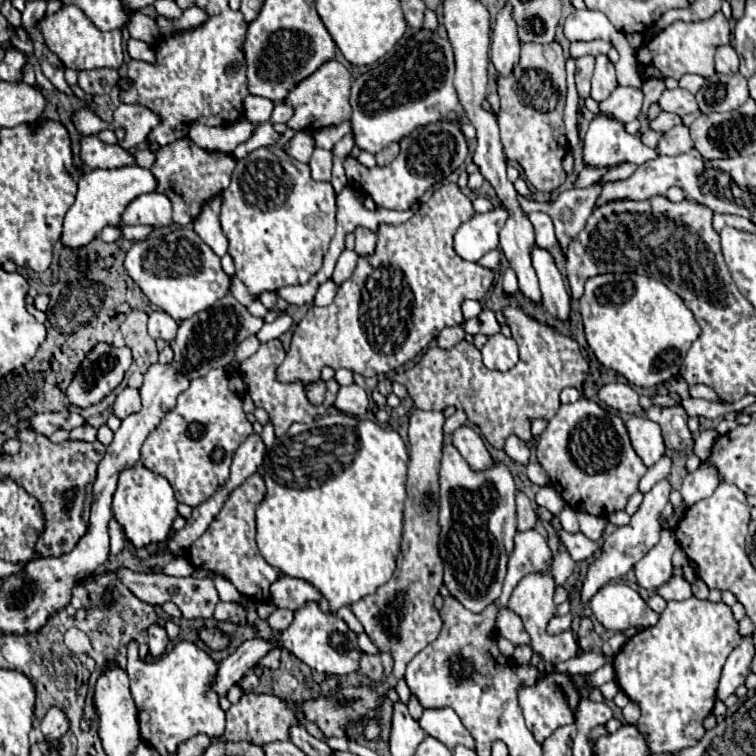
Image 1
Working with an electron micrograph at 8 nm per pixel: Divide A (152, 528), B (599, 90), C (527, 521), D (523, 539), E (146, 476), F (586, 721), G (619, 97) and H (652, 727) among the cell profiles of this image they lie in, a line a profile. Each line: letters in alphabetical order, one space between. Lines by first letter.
A E
B
C
D
F
G
H

